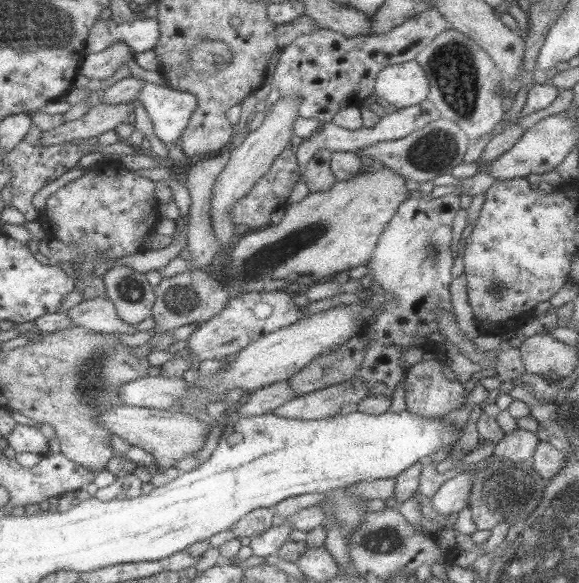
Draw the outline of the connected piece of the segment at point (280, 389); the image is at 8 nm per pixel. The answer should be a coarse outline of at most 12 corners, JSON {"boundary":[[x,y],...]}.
{"boundary":[[287,380],[250,392],[236,409],[245,417],[272,413],[297,393]]}

